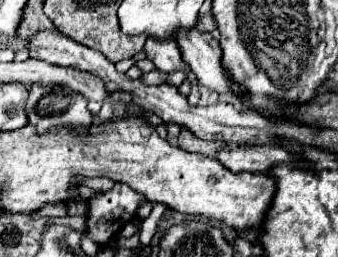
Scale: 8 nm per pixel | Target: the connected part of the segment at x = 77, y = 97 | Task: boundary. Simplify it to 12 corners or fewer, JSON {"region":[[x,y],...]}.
{"region":[[34,84],[26,114],[38,130],[90,126],[88,100],[68,86]]}

